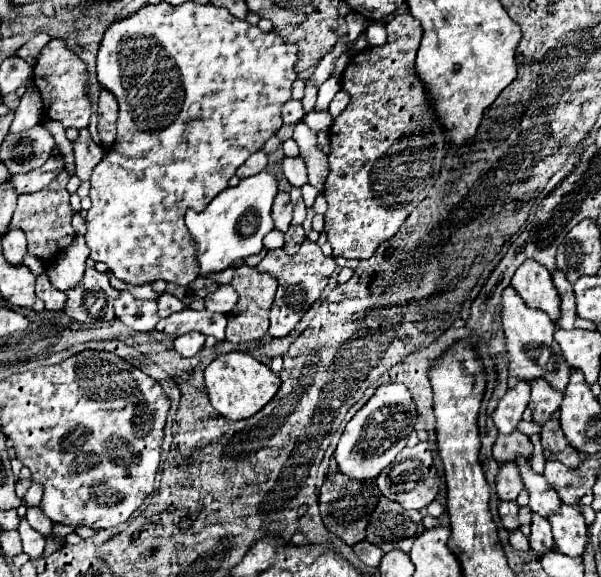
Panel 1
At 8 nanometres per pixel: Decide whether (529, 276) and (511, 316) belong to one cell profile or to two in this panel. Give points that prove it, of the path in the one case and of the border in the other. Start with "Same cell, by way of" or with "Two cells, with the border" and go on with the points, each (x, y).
Two cells, with the border (511, 286), (528, 307), (541, 309), (555, 322)

